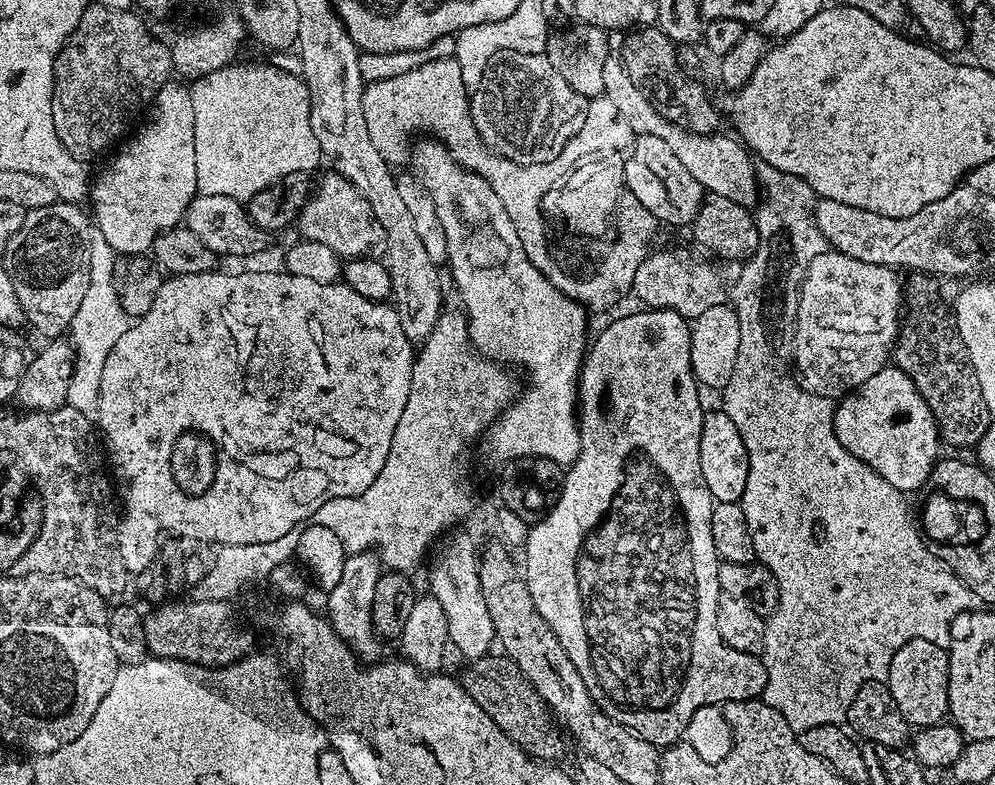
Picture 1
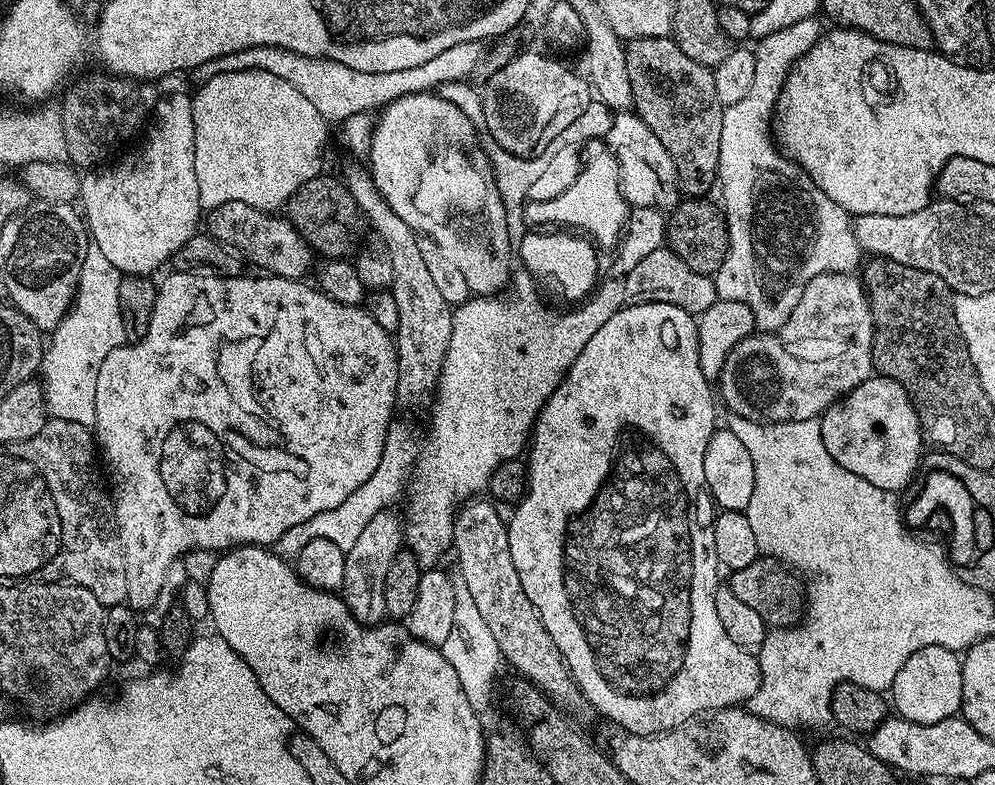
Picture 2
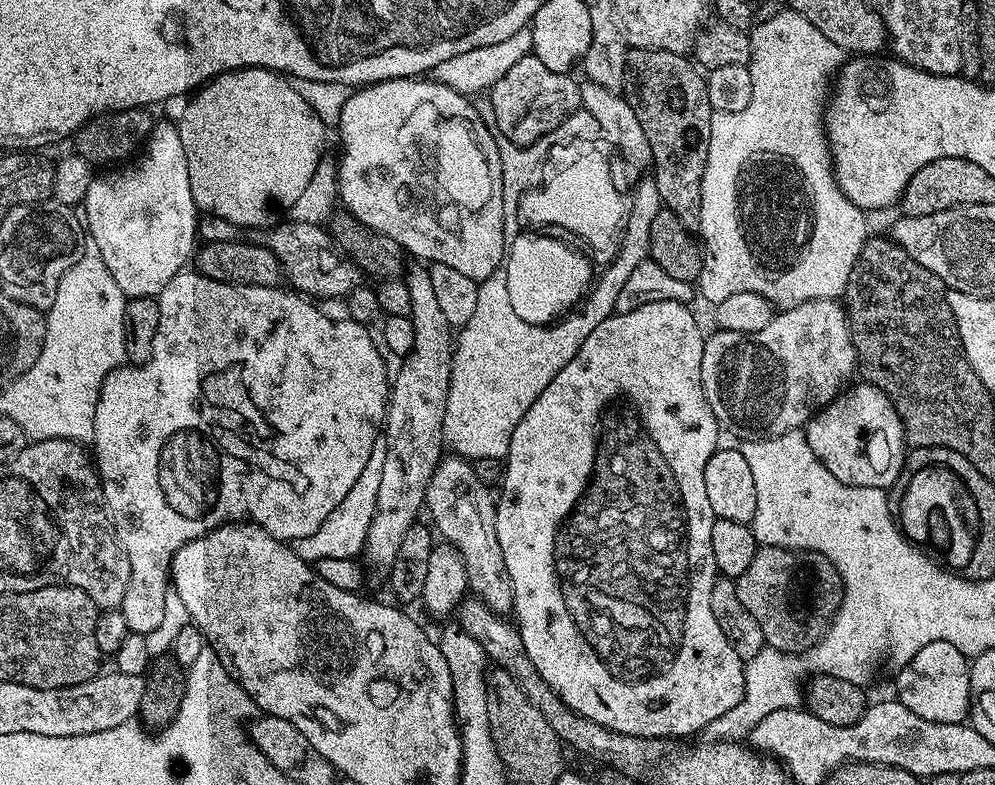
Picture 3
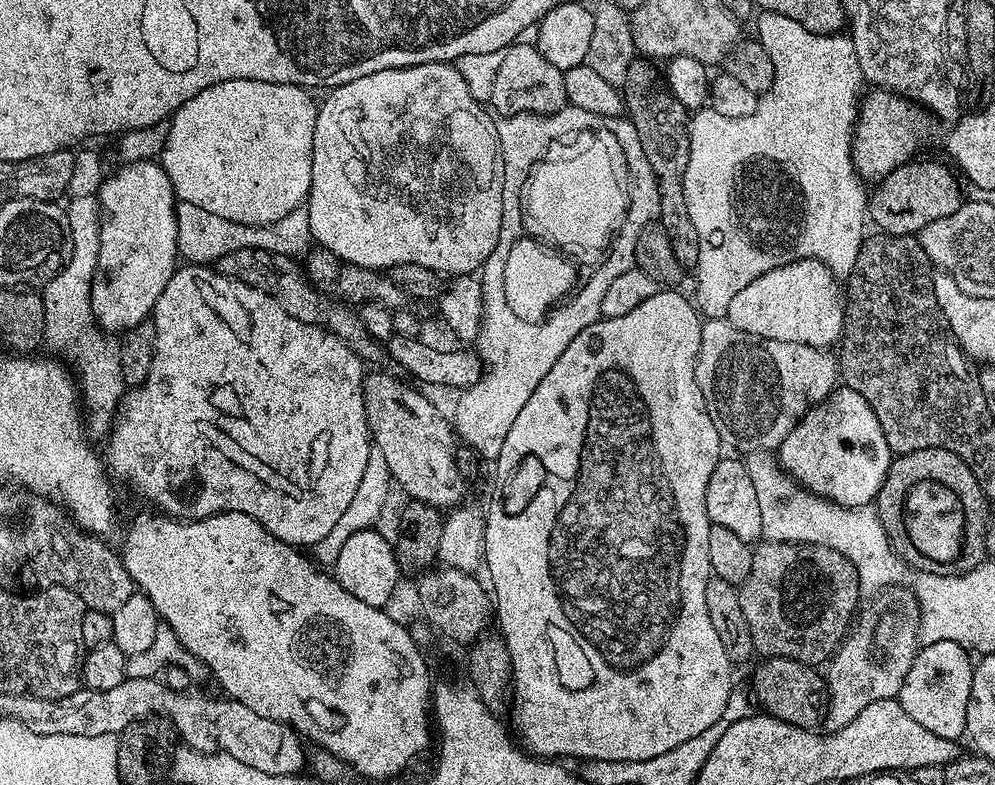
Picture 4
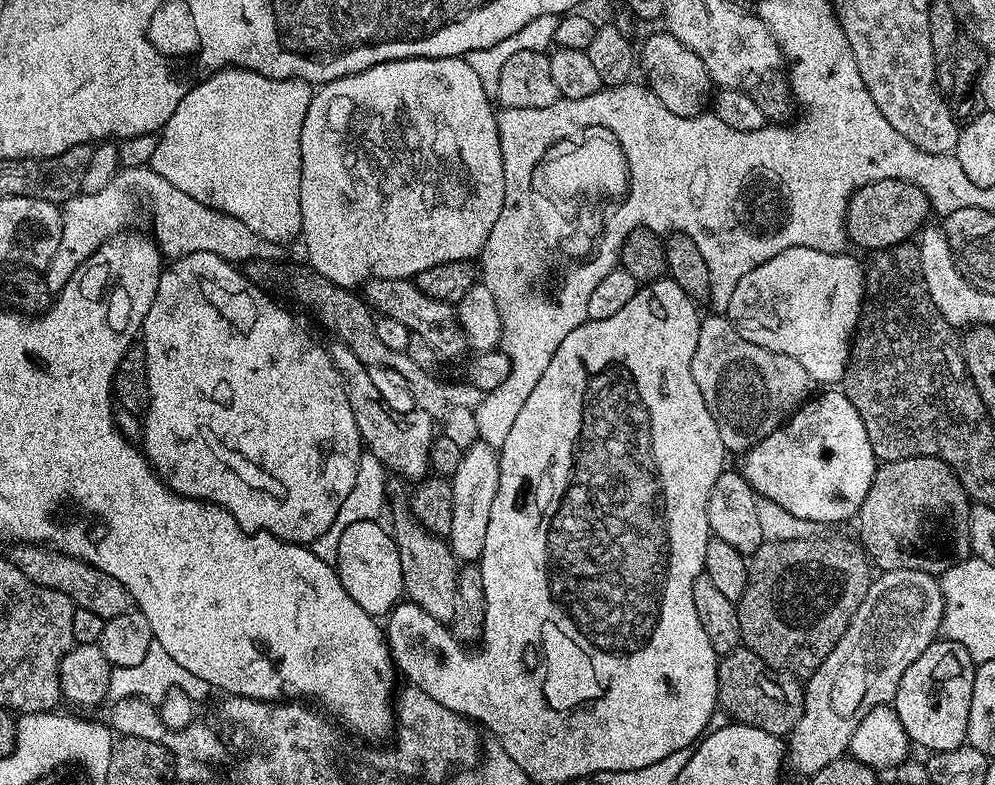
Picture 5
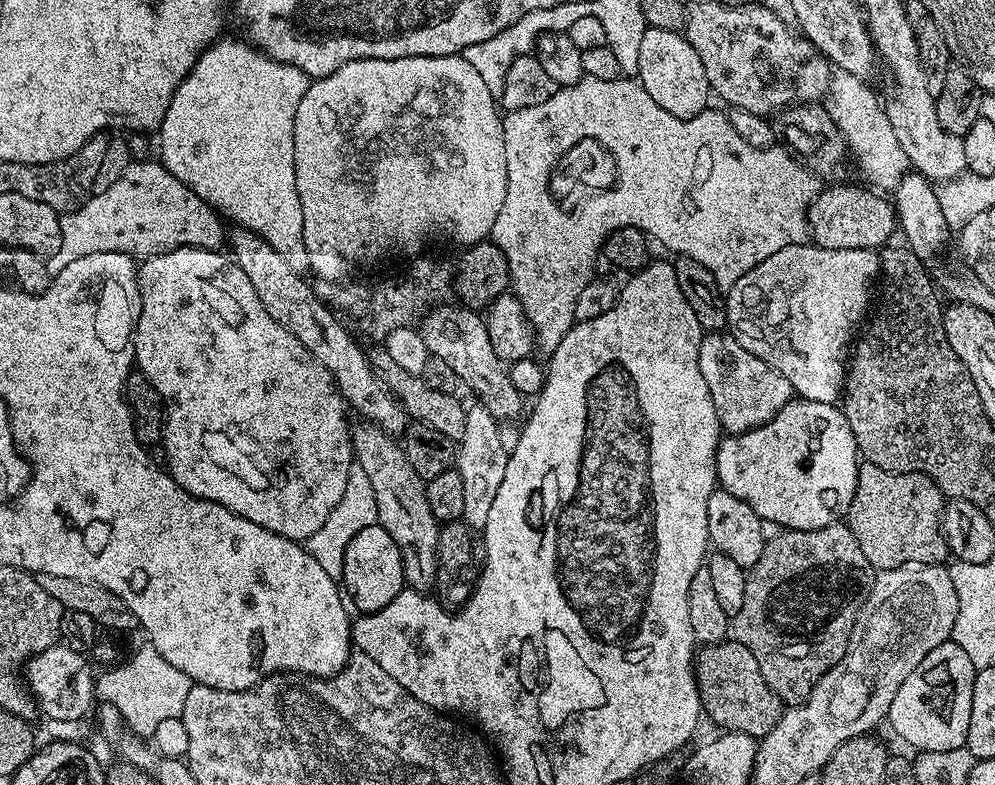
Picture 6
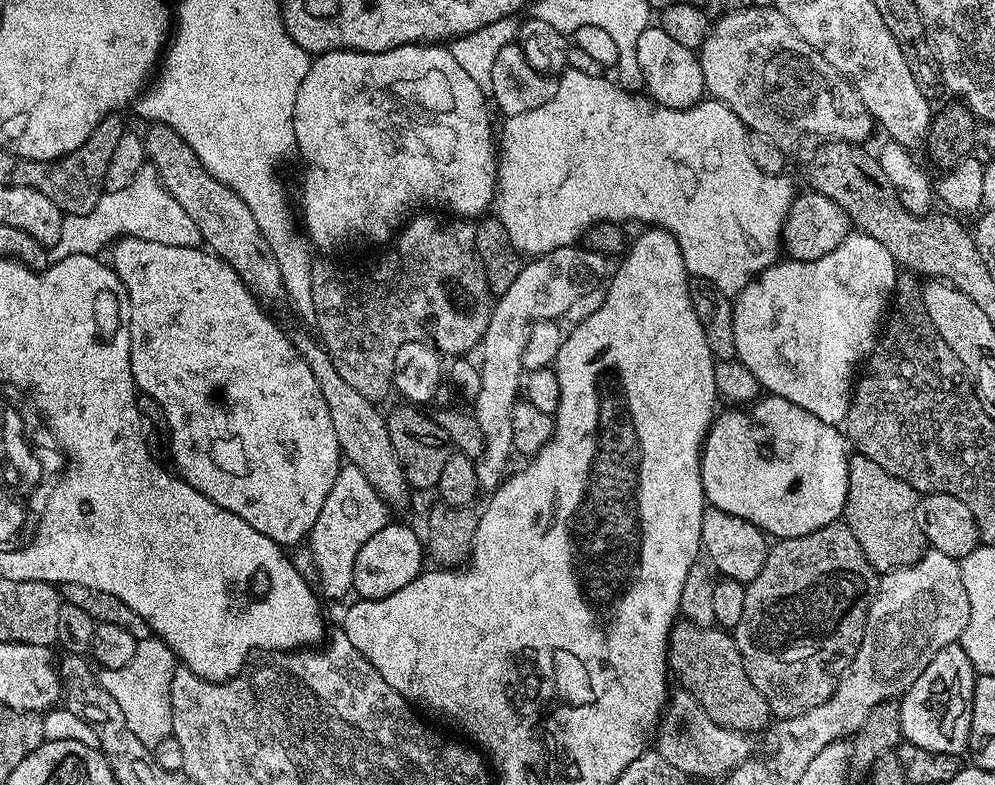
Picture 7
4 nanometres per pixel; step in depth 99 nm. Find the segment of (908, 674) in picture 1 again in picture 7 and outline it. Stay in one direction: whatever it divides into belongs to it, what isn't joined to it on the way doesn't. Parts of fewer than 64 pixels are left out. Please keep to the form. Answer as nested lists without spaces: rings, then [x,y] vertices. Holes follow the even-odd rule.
[[[959,643],[938,650],[930,666],[918,674],[914,686],[899,697],[901,737],[907,743],[922,746],[922,750],[951,756],[963,753],[972,729],[972,699],[977,675],[970,658],[966,658],[966,650]]]

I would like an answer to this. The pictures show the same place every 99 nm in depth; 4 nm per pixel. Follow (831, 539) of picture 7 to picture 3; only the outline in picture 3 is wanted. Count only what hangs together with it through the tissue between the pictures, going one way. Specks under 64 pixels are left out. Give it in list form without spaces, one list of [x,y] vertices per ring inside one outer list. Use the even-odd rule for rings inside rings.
[[[757,547],[754,562],[750,562],[750,566],[746,566],[746,570],[735,577],[735,581],[742,606],[746,606],[754,622],[762,626],[765,645],[783,652],[806,652],[814,647],[832,624],[844,597],[844,583],[834,565],[816,552],[802,552],[799,548]]]

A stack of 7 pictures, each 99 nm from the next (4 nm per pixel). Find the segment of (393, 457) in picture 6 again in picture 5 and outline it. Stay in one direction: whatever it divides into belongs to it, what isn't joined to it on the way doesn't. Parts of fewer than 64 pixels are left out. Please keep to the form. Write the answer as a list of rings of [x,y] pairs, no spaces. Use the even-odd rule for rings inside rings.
[[[407,503],[393,506],[390,531],[402,558],[404,596],[436,620],[451,621],[456,598],[458,561],[447,539],[431,535],[413,518],[411,507]]]

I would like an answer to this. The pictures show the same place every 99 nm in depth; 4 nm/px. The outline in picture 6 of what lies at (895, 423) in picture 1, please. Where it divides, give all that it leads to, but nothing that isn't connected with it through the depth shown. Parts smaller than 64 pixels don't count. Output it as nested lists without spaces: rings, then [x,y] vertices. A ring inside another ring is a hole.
[[[793,398],[761,428],[725,435],[716,448],[719,487],[750,505],[761,520],[774,522],[784,530],[814,530],[837,523],[854,498],[859,473],[854,434],[843,411],[836,404],[826,402]]]

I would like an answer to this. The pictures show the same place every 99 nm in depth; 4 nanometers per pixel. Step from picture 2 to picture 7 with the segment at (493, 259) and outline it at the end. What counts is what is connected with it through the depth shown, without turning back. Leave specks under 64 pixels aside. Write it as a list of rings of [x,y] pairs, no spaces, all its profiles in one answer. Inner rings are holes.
[[[435,43],[426,44],[407,44],[406,46],[398,46],[391,48],[385,52],[321,52],[309,63],[306,70],[306,78],[302,78],[302,86],[298,86],[298,98],[294,102],[294,118],[292,125],[294,126],[294,134],[296,135],[295,151],[300,152],[300,156],[304,159],[304,220],[302,216],[302,228],[306,233],[309,241],[317,249],[320,248],[340,248],[343,244],[352,244],[355,240],[369,240],[372,244],[383,245],[385,242],[391,241],[397,235],[398,229],[405,223],[404,203],[407,200],[433,200],[436,204],[441,204],[444,208],[449,208],[451,215],[456,218],[480,218],[485,215],[493,207],[494,197],[498,191],[498,144],[492,141],[492,120],[488,117],[488,108],[484,105],[484,96],[486,100],[485,89],[478,86],[478,82],[474,82],[474,78],[470,78],[470,74],[466,74],[466,70],[462,70],[462,66],[458,66],[458,62],[454,62],[451,51],[447,47],[437,46]]]

